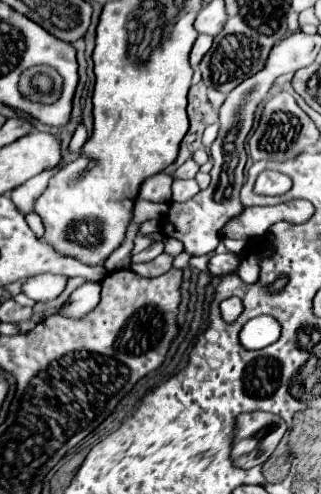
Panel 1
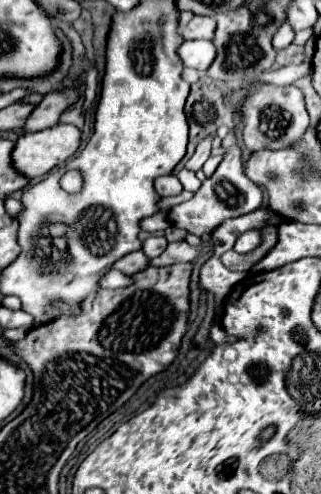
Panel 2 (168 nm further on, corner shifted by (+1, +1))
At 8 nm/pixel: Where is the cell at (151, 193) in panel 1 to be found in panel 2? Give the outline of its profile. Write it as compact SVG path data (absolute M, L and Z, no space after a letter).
M169 174L169 176L161 176L161 178L155 180L155 190L165 198L165 196L177 196L177 194L181 194L183 186L177 180L177 176Z

